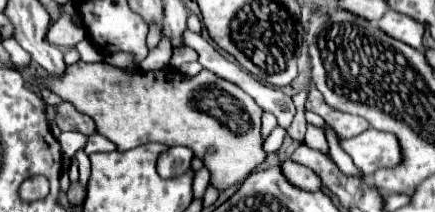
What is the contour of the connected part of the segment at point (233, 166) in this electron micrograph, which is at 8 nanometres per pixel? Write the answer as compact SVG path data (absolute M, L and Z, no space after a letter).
M78 61L66 69L66 79L46 79L44 85L60 95L62 99L74 103L78 111L90 115L96 121L96 131L116 143L118 151L134 149L142 143L164 143L164 145L184 145L194 151L196 157L204 161L204 165L212 173L212 185L218 189L228 189L230 185L242 183L260 163L266 161L264 151L264 137L260 133L260 117L262 107L242 91L238 85L218 77L212 71L202 69L198 75L190 77L174 69L172 65L158 69L158 71L126 71L104 61L100 63L84 63Z

